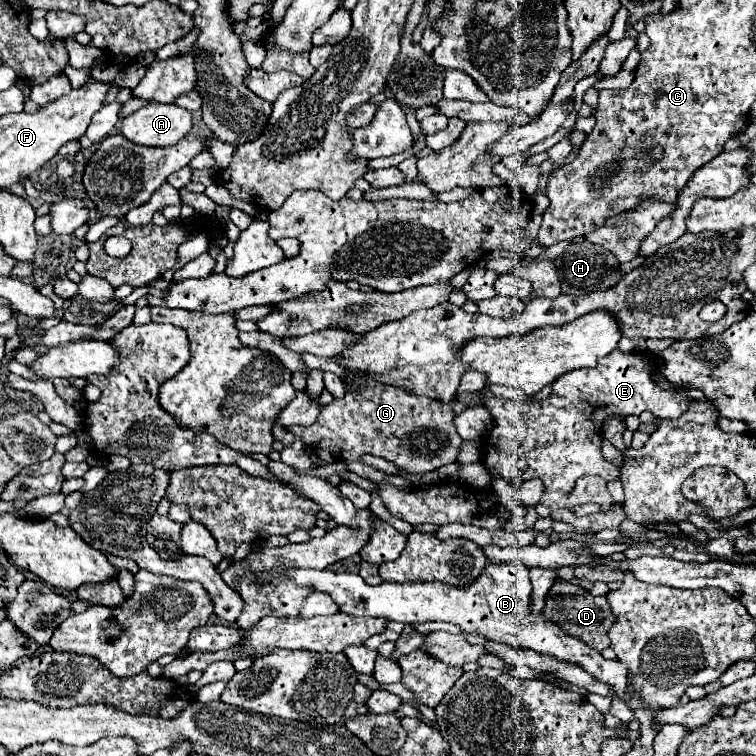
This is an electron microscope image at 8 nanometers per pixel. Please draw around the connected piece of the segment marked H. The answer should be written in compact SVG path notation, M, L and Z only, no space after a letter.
M576 240L554 260L554 264L558 268L558 278L562 282L562 294L570 294L570 296L582 296L588 292L608 290L622 278L620 268L618 268L620 262L608 250L604 250L602 246L590 244L588 240Z

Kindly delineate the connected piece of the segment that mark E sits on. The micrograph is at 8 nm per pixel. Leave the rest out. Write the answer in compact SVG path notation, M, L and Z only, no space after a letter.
M614 350L612 354L608 354L606 358L600 358L598 364L594 368L580 368L580 370L572 370L568 374L562 374L554 384L552 384L552 392L548 398L544 400L530 400L530 402L520 402L520 400L506 400L506 398L498 398L490 392L490 388L486 386L480 394L482 400L476 400L476 396L472 392L458 392L456 400L462 402L464 406L484 406L492 420L494 420L494 428L490 430L488 442L486 442L486 454L482 460L482 466L488 470L490 474L490 484L494 482L494 478L506 478L516 490L522 488L522 484L526 480L532 478L540 478L544 482L544 496L542 496L542 504L544 506L560 506L563 507L563 500L566 500L568 494L574 488L574 480L578 480L578 476L600 476L606 482L618 478L618 468L610 462L606 462L602 458L602 426L606 419L611 416L622 417L640 416L644 410L650 410L654 416L658 418L680 418L690 402L694 402L694 398L686 396L684 392L688 390L688 386L676 386L672 384L668 390L660 388L658 382L654 380L654 372L656 372L656 360L644 352L622 352L622 350Z

